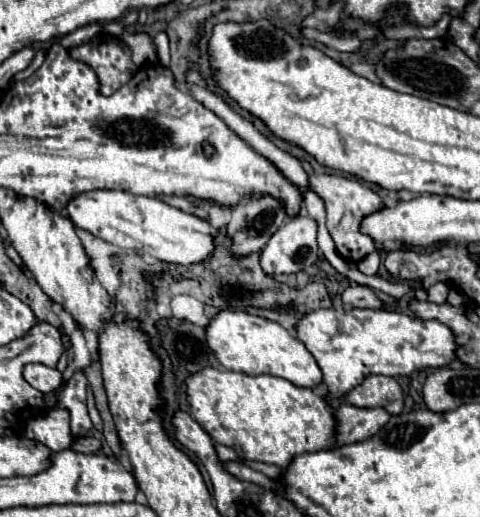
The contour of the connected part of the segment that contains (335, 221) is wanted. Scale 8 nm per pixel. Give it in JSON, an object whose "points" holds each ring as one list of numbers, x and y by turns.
{"points":[[311,174,309,190,313,190,325,202,327,228,329,228,335,248,343,260,359,262,369,252,375,252,375,244,371,242,371,238,367,238,365,234,359,232,359,222,361,222,363,214,371,214,371,212,379,210,379,206,383,206,383,200,371,188,367,188,365,184,361,184,353,178,345,178,345,176,337,176,337,174]]}

